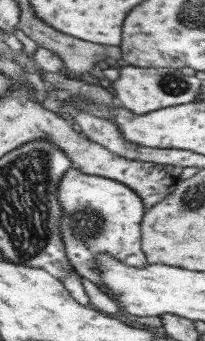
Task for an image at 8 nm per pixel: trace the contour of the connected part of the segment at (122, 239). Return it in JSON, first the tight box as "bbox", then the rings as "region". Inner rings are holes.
{"bbox":[58,166,146,300],"region":[[[75,166],[62,178],[58,193],[60,193],[60,203],[64,207],[64,216],[60,222],[62,239],[66,243],[67,258],[70,260],[72,270],[81,278],[96,285],[111,300],[115,300],[97,278],[99,271],[96,270],[95,256],[112,255],[121,264],[133,268],[143,268],[146,265],[139,231],[139,224],[145,211],[142,199],[124,183],[84,174]]]}

